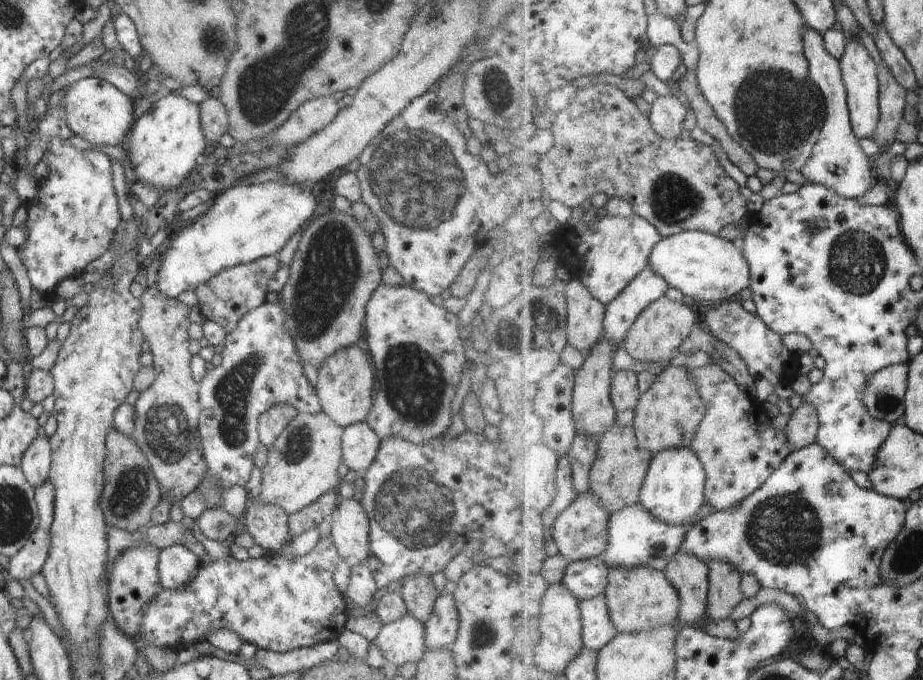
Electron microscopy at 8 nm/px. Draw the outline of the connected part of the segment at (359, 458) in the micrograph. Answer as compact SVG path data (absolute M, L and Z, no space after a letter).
M366 422L352 424L343 428L341 435L342 463L349 471L361 475L372 464L379 448L380 439L367 426Z

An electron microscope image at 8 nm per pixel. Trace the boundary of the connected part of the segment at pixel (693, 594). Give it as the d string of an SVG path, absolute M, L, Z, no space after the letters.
M683 550L674 556L666 571L682 600L682 626L702 625L709 611L711 569L709 564Z

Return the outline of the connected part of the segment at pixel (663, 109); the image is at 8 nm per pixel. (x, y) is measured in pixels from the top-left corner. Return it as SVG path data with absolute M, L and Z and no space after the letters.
M661 96L651 109L654 129L666 140L679 138L689 107L690 103L683 96Z

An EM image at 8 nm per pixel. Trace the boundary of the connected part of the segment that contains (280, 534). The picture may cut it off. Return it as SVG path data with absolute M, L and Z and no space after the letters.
M248 500L243 519L245 531L252 535L255 544L261 546L267 555L280 554L292 540L287 519L276 506L262 505L257 500Z

